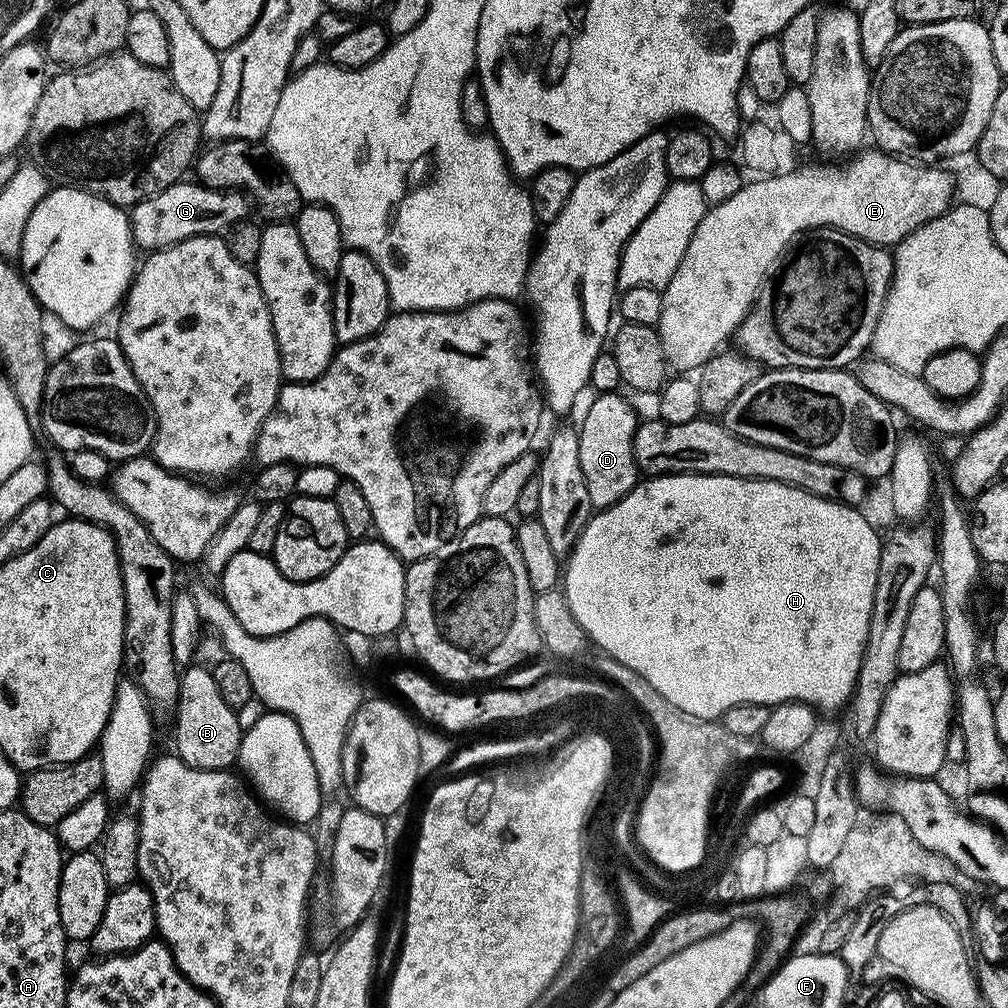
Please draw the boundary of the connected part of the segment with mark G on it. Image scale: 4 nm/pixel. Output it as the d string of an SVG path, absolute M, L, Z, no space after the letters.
M177 182L142 202L133 204L130 209L132 242L137 249L151 254L160 248L169 248L186 238L214 236L223 233L232 224L245 219L250 212L250 204L244 193L219 188L206 188L199 182L184 184Z

